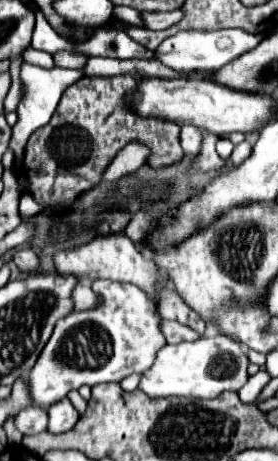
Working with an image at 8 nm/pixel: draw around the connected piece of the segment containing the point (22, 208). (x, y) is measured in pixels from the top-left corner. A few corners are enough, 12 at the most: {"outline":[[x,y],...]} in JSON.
{"outline":[[29,194],[19,200],[19,212],[25,216],[41,212],[41,206]]}

